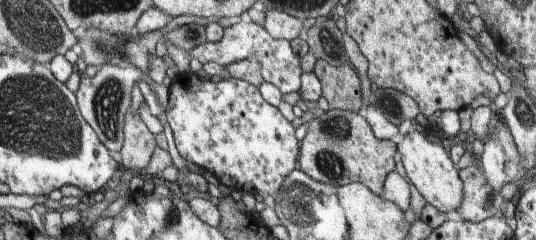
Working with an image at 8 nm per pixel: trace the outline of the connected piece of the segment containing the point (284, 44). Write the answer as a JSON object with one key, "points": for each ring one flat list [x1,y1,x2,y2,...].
{"points":[[240,21,225,29,219,42,205,41,190,50,190,58,197,58,203,65,206,62,217,62,224,68,247,57,257,57,260,60,262,79,274,84,282,93,300,92,301,58,293,52,288,40,271,36,264,25]]}

